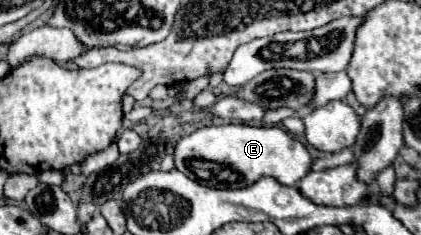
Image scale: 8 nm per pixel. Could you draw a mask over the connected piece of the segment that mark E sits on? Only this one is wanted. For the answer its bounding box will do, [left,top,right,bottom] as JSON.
[175,124,311,188]

